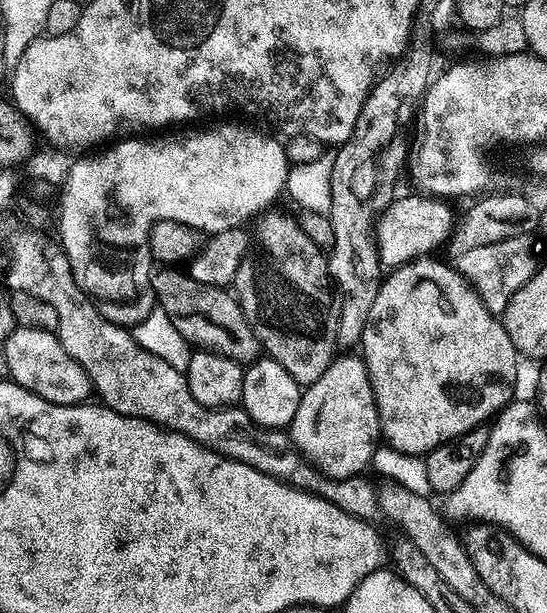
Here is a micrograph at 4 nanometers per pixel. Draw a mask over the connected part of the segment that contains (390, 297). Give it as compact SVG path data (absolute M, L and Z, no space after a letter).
M430 255L417 257L415 261L409 261L406 265L391 268L383 276L380 291L376 291L376 303L372 303L372 311L368 315L368 323L364 323L364 335L360 342L360 356L366 362L366 370L370 376L380 415L381 440L396 451L418 457L431 453L444 443L456 440L478 425L486 425L491 418L501 413L515 396L514 384L518 381L518 361L520 362L519 351L512 343L512 339L508 339L508 331L502 326L496 314L488 311L477 291L464 280L453 264L446 262L445 265L442 261L433 261L434 259Z

